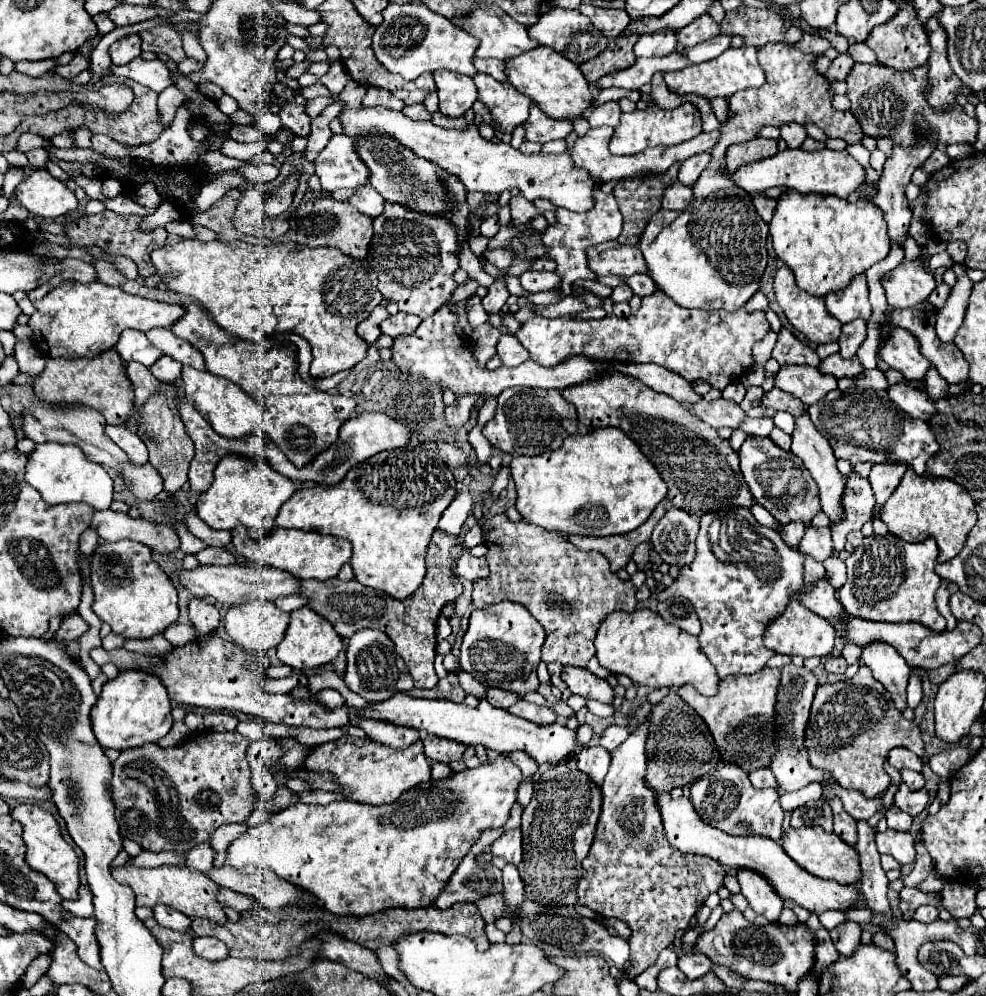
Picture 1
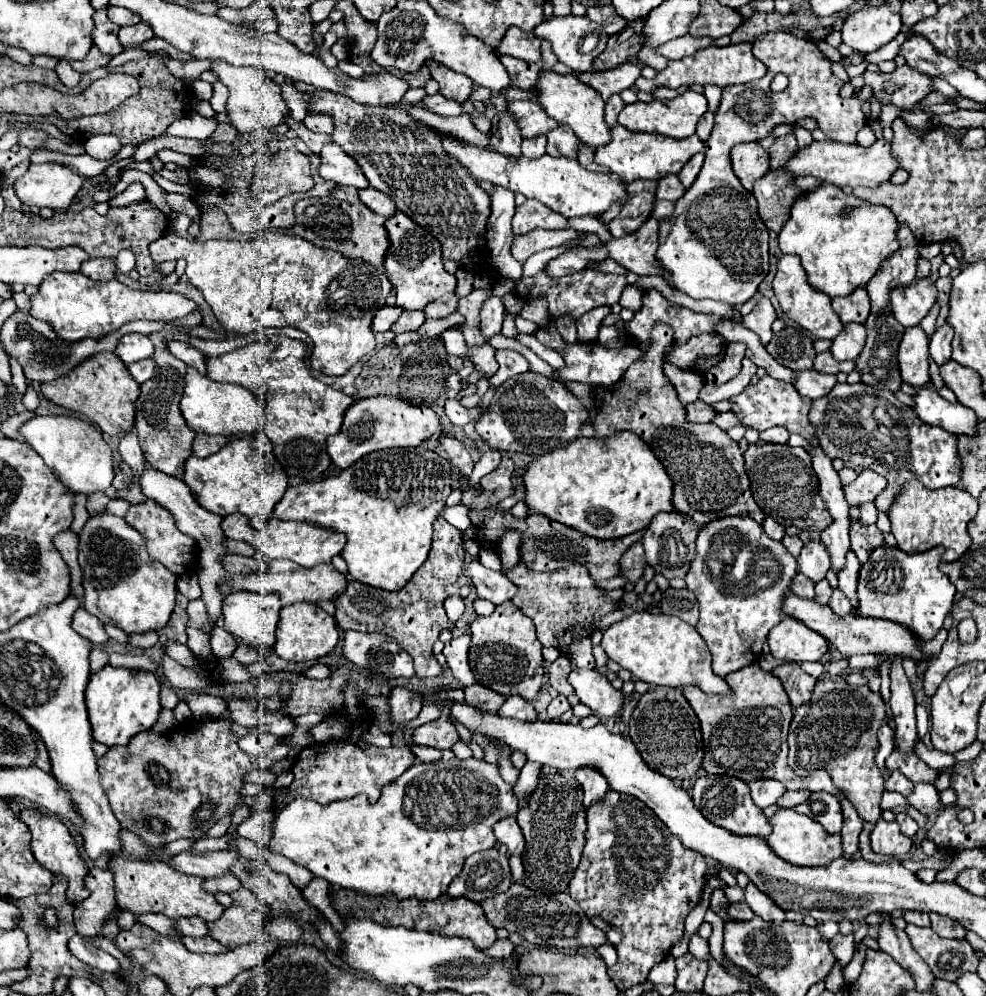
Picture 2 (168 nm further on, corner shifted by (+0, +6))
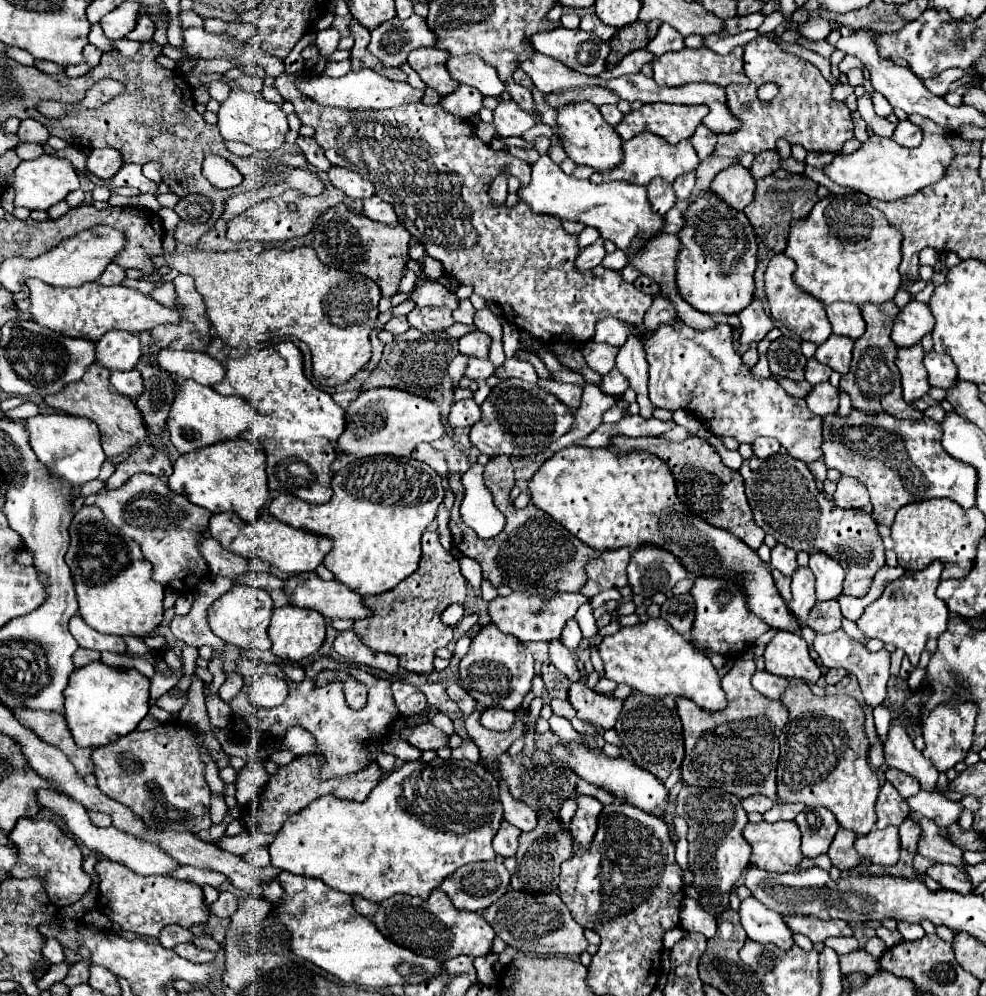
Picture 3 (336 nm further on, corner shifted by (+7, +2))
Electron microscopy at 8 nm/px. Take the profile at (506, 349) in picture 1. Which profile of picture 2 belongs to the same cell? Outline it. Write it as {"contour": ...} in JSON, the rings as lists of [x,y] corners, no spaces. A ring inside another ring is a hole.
{"contour":[[[498,350],[496,352],[496,362],[498,362],[498,372],[490,378],[492,386],[500,386],[510,376],[530,370],[528,360],[520,352],[514,352],[514,350]]]}

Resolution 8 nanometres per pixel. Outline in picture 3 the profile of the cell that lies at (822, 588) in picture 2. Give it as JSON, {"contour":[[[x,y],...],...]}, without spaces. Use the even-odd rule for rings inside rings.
{"contour":[[[837,600],[817,602],[807,618],[807,626],[821,634],[837,630],[841,626],[841,610],[839,610]]]}

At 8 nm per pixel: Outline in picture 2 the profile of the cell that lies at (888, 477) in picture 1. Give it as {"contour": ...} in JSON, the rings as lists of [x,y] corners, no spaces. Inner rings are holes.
{"contour":[[[864,470],[856,476],[854,482],[844,486],[844,498],[850,506],[874,502],[874,498],[882,492],[884,486],[886,486],[886,480],[880,474],[872,470]]]}

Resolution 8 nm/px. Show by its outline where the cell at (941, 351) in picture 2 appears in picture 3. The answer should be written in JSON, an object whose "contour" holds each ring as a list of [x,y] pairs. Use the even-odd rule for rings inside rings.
{"contour":[[[927,352],[923,358],[925,370],[929,374],[929,382],[931,386],[939,386],[939,388],[951,388],[957,380],[957,370],[953,360],[949,358],[949,354],[937,354],[937,352]]]}

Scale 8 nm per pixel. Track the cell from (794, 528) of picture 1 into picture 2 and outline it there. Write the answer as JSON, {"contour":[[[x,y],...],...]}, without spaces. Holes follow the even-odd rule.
{"contour":[[[784,536],[784,540],[782,540],[782,544],[784,544],[784,548],[794,556],[794,558],[798,558],[798,554],[800,554],[800,550],[802,550],[802,542],[800,542],[800,538],[798,536]]]}

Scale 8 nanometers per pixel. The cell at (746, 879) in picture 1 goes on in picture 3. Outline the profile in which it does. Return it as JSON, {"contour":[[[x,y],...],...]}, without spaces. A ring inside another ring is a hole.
{"contour":[[[753,896],[741,900],[741,924],[751,940],[757,942],[773,942],[781,950],[789,950],[793,946],[791,930],[787,928],[781,914],[775,914],[773,910],[767,910],[759,900]]]}

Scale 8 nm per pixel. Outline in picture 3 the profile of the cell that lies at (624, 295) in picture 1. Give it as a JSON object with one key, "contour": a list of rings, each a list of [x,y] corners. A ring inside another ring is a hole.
{"contour":[[[629,334],[627,342],[617,354],[617,364],[615,368],[629,380],[631,388],[637,392],[637,404],[639,404],[639,414],[643,418],[649,418],[653,412],[653,406],[647,398],[647,360],[643,354],[643,342],[639,334]]]}

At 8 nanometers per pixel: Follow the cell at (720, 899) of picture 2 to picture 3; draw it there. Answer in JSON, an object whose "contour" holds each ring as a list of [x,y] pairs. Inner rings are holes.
{"contour":[[[685,898],[683,908],[681,908],[681,926],[687,932],[699,932],[699,934],[711,938],[717,928],[715,924],[717,924],[717,920],[711,914],[707,914],[701,906],[697,906],[695,900]]]}

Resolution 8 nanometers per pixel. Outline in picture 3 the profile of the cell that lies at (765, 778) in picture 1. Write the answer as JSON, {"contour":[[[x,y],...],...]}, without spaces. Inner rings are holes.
{"contour":[[[753,794],[753,796],[749,796],[749,798],[743,798],[741,800],[741,806],[743,806],[743,810],[745,812],[765,812],[765,810],[769,810],[771,806],[773,806],[773,800],[771,798],[767,798],[767,796],[759,796],[759,794]]]}

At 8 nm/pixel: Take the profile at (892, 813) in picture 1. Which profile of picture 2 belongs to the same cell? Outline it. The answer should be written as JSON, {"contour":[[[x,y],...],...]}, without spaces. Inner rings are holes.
{"contour":[[[898,814],[898,816],[896,816],[896,822],[900,824],[902,834],[914,838],[914,834],[916,834],[916,830],[918,830],[918,824],[916,824],[908,814]]]}

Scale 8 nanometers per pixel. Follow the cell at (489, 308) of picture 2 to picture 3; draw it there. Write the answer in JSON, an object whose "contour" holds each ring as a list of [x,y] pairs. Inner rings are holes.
{"contour":[[[475,330],[459,338],[459,352],[465,356],[477,356],[477,358],[487,358],[491,348],[491,338],[489,334]]]}

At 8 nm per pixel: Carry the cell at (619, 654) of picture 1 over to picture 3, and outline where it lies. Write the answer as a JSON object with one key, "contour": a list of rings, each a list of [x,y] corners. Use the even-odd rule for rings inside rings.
{"contour":[[[649,618],[647,622],[621,628],[615,634],[605,636],[599,644],[599,654],[605,664],[605,676],[631,686],[633,690],[649,696],[685,696],[709,712],[717,712],[727,706],[721,678],[711,666],[711,660],[705,658],[705,654],[695,652],[695,648],[663,618]]]}

